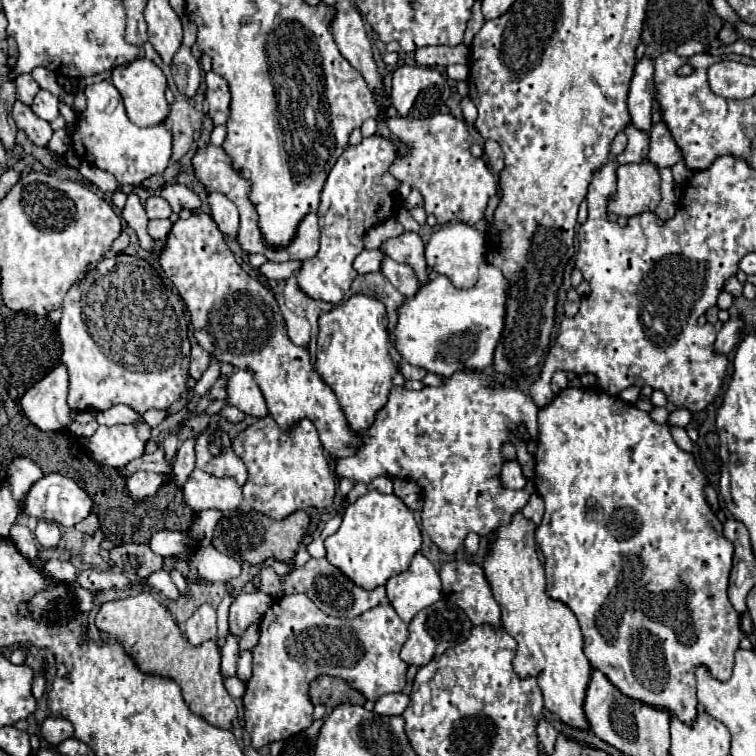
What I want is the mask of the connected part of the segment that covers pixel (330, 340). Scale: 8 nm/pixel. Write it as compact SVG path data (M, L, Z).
M353 294L347 302L321 314L318 326L318 348L327 348L317 352L315 370L335 392L349 426L355 432L365 432L375 422L377 412L387 404L387 396L393 386L391 378L397 372L389 354L387 310L377 298Z

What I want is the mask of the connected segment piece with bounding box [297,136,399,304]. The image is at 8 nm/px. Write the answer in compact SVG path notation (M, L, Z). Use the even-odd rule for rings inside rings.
M371 136L363 138L363 142L357 146L347 146L347 150L343 150L337 164L329 172L317 210L321 248L315 258L303 262L297 274L301 290L311 298L337 304L357 276L357 272L353 272L353 260L363 250L363 234L371 226L381 224L395 214L395 188L399 182L395 182L395 178L389 174L389 166L395 158L397 150L391 140L383 136Z

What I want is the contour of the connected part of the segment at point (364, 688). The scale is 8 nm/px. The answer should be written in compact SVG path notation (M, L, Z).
M291 594L291 596L283 596L283 598L275 600L275 602L267 608L267 612L265 612L265 616L263 616L263 622L259 624L259 636L261 636L261 638L259 638L259 644L257 644L255 650L253 650L253 676L251 676L251 680L249 680L249 684L247 684L247 690L245 690L245 696L243 696L243 704L245 704L245 730L251 734L251 740L253 740L253 748L255 748L255 750L259 750L259 748L263 748L265 744L271 744L271 742L275 742L275 740L287 740L289 736L299 734L301 730L305 730L305 728L311 726L311 722L313 722L313 720L311 720L313 704L311 704L311 700L309 700L309 684L311 684L317 676L327 674L327 676L343 678L351 688L359 690L367 700L373 700L373 702L379 700L383 694L401 692L401 690L405 688L407 664L401 660L399 652L401 652L403 644L407 642L409 632L407 632L407 624L395 614L395 610L393 610L389 604L379 604L375 610L369 610L369 612L365 612L365 614L361 614L361 616L357 616L357 618L333 618L333 616L323 614L305 594Z

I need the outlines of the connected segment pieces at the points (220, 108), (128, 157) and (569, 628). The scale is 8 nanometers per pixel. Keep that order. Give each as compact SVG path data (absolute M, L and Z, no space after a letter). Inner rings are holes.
M215 72L205 74L207 84L207 102L209 102L209 118L215 126L225 124L229 116L229 86L225 78Z
M107 80L87 86L85 96L87 108L77 116L75 130L71 132L71 146L81 162L107 170L115 176L119 186L139 186L143 180L165 172L173 144L173 134L165 122L147 128L133 124L127 118L121 94Z
M515 514L511 526L497 530L493 550L483 562L485 576L501 606L503 628L517 640L517 654L513 668L519 678L535 676L543 692L547 712L575 730L589 732L589 722L583 710L587 686L591 680L591 666L583 654L583 634L575 614L547 598L545 570L535 550L535 526L521 514Z

